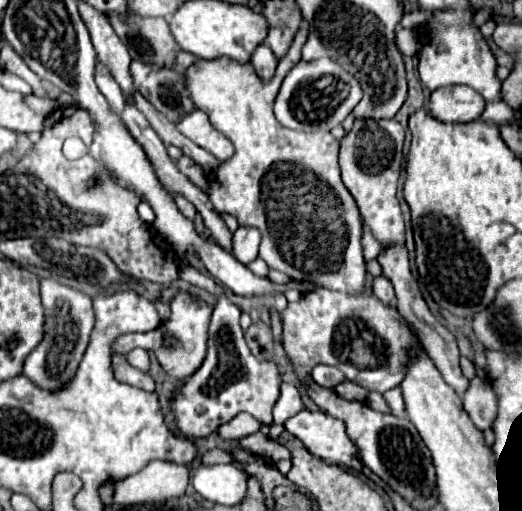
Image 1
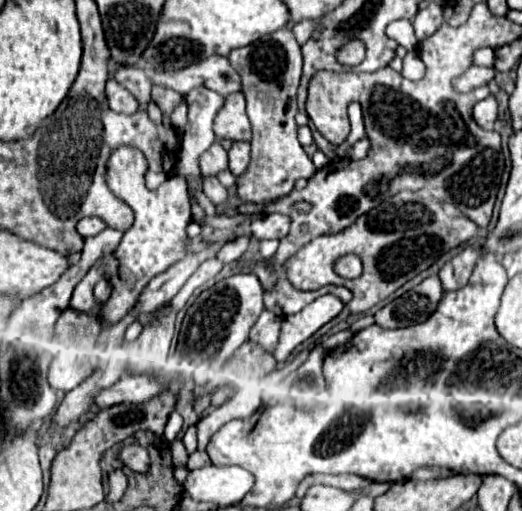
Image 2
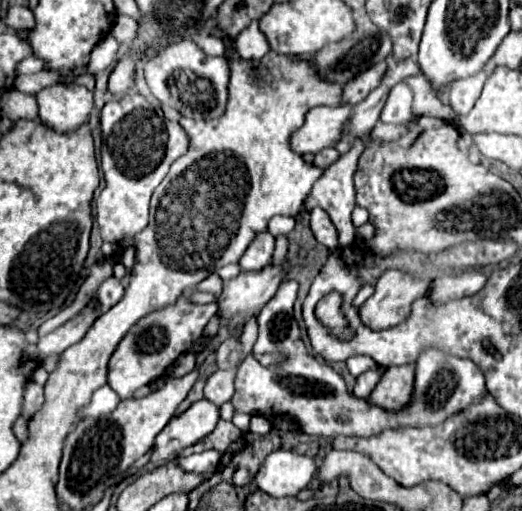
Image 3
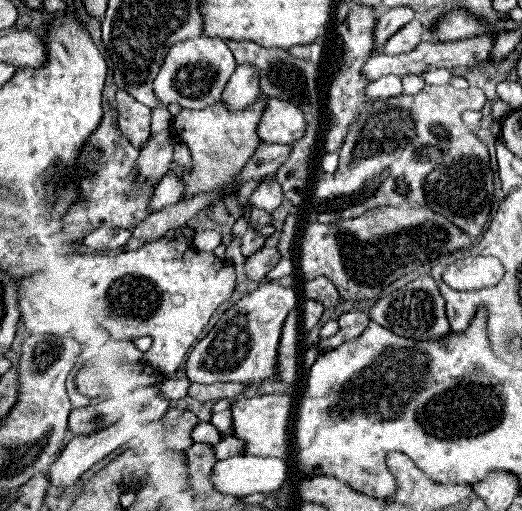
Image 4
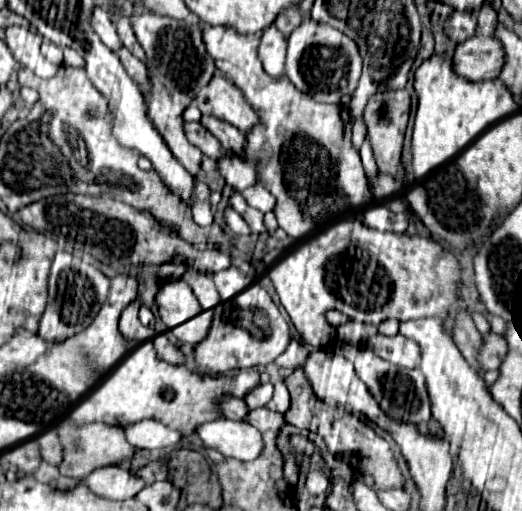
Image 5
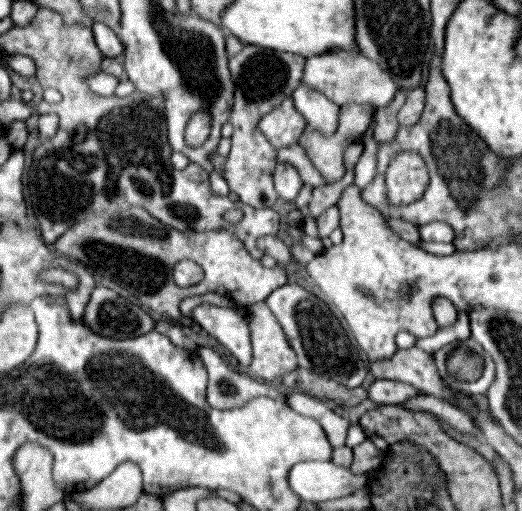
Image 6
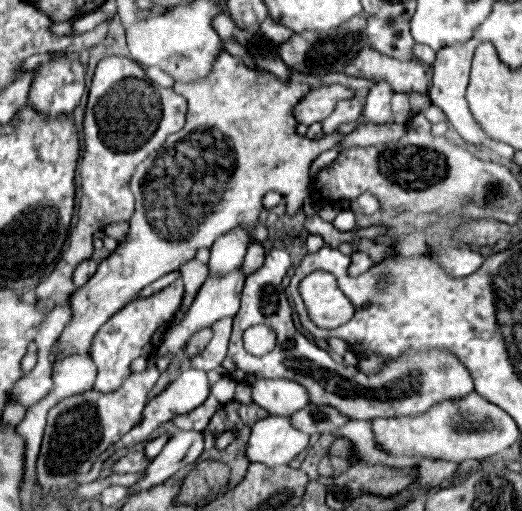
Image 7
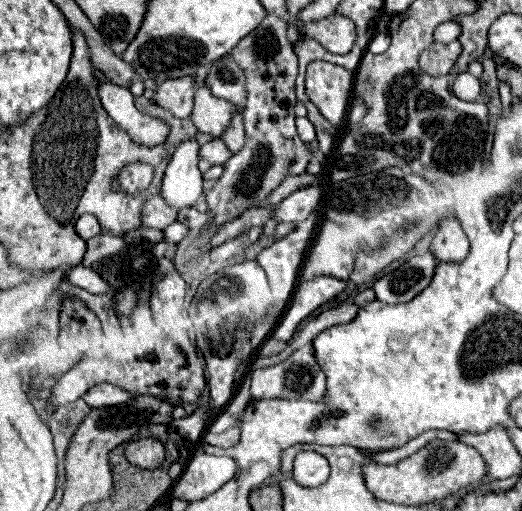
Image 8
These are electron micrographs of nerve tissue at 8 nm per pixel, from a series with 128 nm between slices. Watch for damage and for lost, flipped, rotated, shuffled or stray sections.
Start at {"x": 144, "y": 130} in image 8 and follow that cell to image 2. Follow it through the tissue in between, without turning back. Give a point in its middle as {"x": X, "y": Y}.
{"x": 120, "y": 101}

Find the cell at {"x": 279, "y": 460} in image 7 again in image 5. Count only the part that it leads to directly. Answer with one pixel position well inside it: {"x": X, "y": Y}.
{"x": 237, "y": 440}

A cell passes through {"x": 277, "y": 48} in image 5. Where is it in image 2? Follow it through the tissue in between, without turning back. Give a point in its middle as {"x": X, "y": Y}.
{"x": 203, "y": 105}

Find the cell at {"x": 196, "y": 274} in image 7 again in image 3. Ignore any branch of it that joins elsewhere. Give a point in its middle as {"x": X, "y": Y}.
{"x": 212, "y": 284}

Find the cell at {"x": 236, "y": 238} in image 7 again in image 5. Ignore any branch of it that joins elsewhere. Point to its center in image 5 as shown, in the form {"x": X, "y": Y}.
{"x": 256, "y": 197}

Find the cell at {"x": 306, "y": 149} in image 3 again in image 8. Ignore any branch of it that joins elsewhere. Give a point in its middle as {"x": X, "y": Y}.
{"x": 212, "y": 115}

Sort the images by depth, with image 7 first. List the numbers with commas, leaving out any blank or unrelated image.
7, 3, 1, 5, 4, 6, 2, 8

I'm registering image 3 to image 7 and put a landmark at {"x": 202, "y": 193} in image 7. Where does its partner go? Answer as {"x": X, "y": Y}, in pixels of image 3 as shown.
{"x": 215, "y": 219}

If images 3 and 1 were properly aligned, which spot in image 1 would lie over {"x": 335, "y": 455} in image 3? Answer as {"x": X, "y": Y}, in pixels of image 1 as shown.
{"x": 164, "y": 456}

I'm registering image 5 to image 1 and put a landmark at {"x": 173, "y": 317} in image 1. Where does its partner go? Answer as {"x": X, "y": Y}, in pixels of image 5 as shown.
{"x": 181, "y": 277}

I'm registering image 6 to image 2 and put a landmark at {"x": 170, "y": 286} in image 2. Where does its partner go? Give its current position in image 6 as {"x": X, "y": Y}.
{"x": 362, "y": 290}

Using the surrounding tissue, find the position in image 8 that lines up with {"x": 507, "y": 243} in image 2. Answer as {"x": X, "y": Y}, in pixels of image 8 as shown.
{"x": 503, "y": 209}

